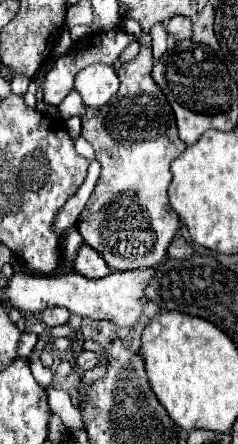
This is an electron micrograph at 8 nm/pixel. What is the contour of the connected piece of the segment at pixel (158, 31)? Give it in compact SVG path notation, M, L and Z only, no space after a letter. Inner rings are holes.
M155 24L151 30L149 30L149 36L151 36L151 40L153 40L153 58L155 60L159 60L163 54L165 54L165 50L167 50L167 32L165 32L165 28L163 28L163 24Z

